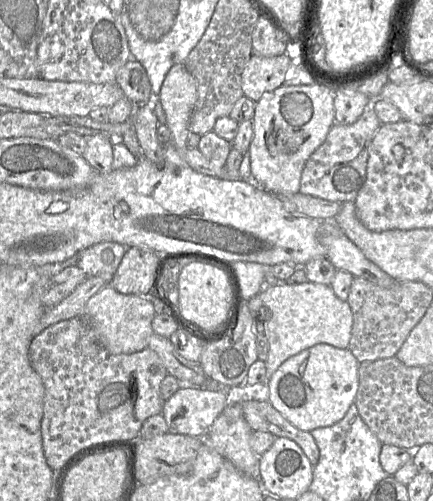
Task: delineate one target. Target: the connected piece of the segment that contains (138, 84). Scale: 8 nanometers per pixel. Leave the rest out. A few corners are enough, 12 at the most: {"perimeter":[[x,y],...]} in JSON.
{"perimeter":[[130,59],[116,83],[134,105],[152,102],[142,64]]}

